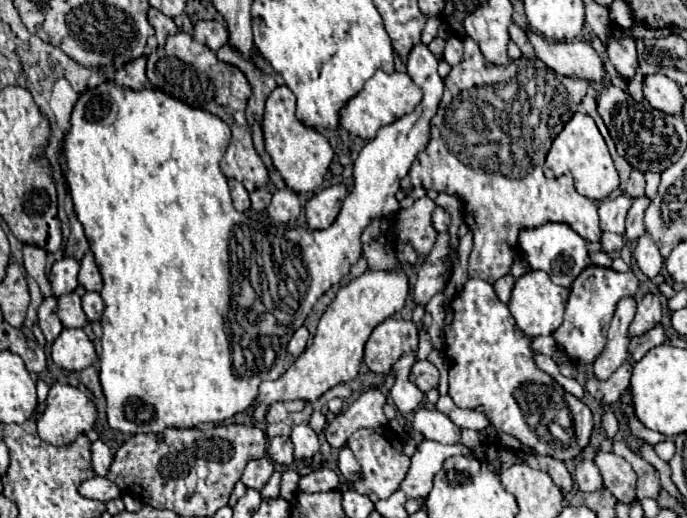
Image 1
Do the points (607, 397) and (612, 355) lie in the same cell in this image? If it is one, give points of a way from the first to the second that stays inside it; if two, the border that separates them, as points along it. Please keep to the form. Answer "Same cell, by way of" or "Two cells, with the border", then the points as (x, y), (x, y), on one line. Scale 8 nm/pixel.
Two cells, with the border (591, 372), (598, 379), (608, 379), (624, 361), (630, 359)

